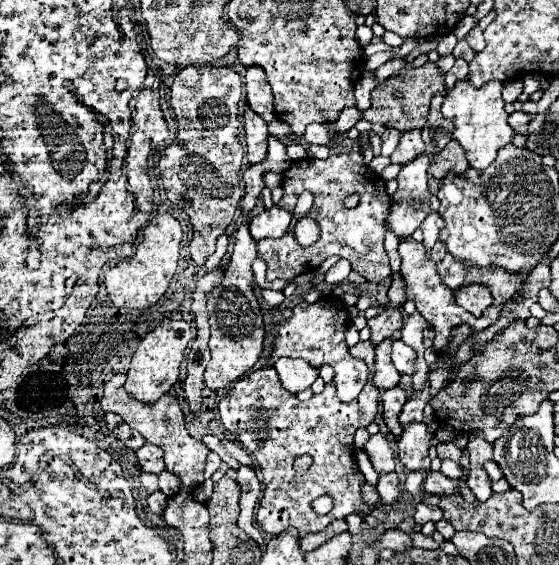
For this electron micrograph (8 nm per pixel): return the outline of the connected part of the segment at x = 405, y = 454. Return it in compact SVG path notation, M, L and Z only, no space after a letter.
M412 422L404 428L400 440L398 440L398 456L400 462L416 472L428 472L430 470L430 430L424 422Z

